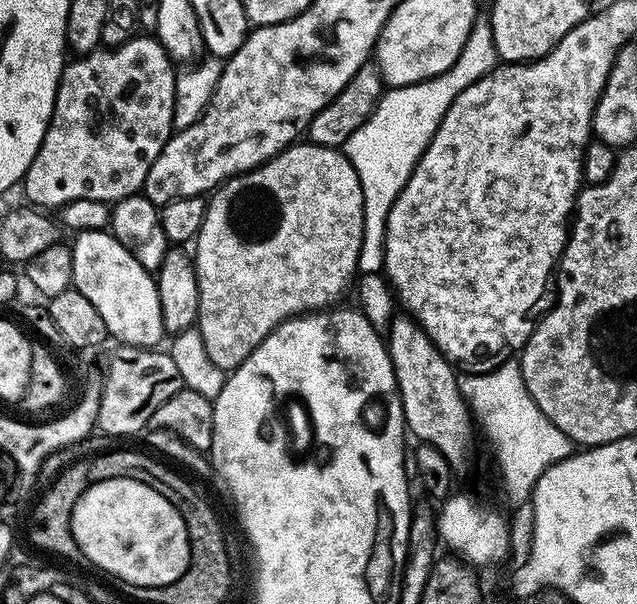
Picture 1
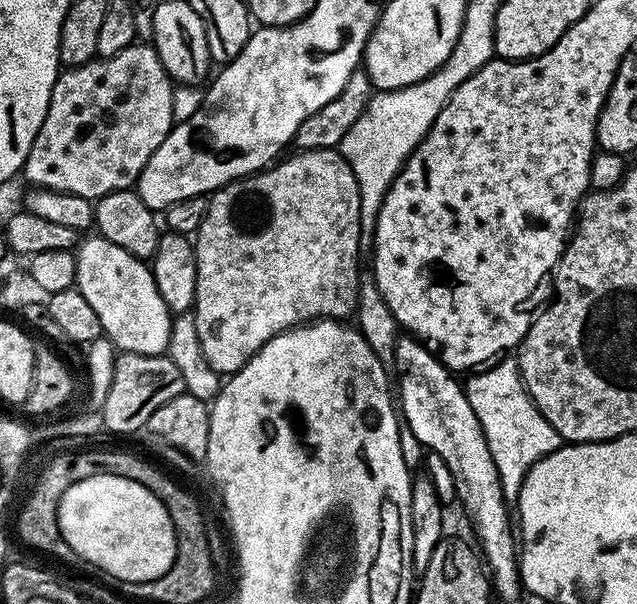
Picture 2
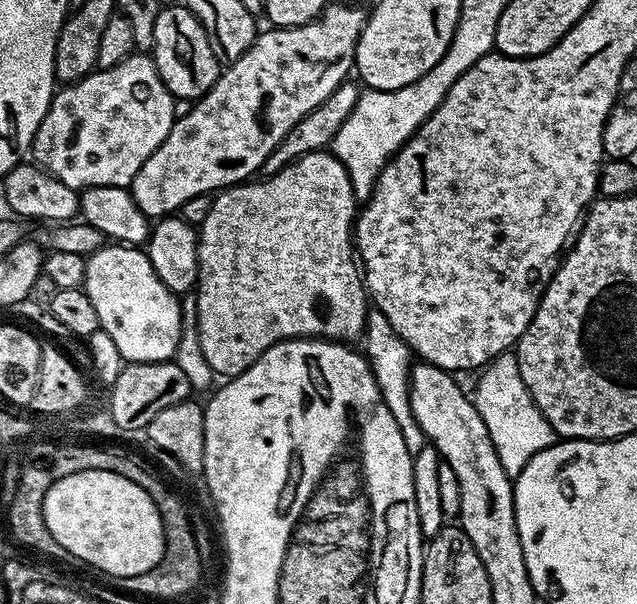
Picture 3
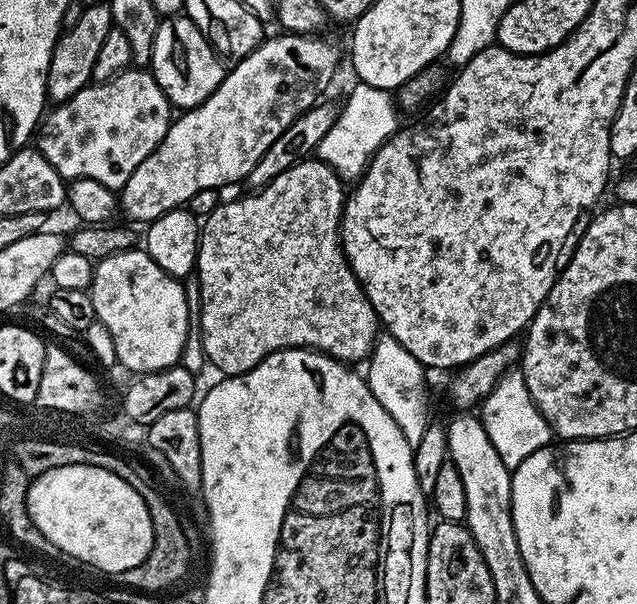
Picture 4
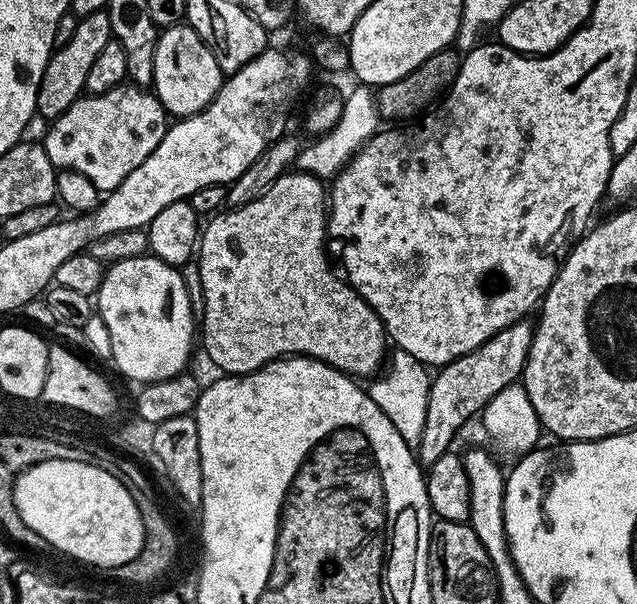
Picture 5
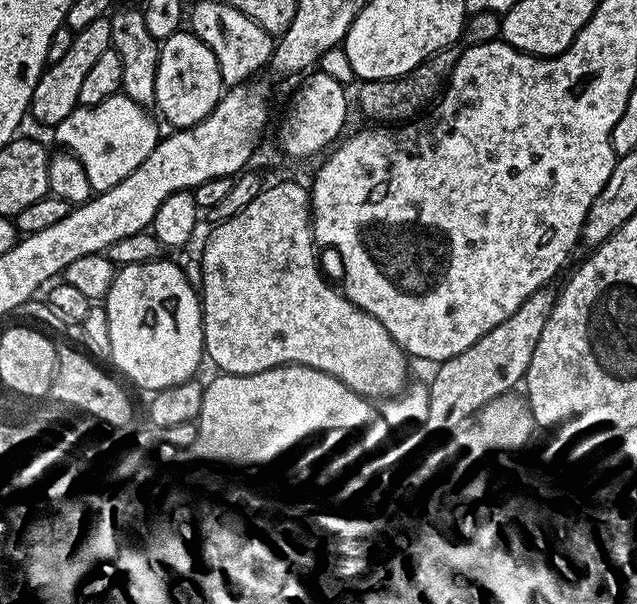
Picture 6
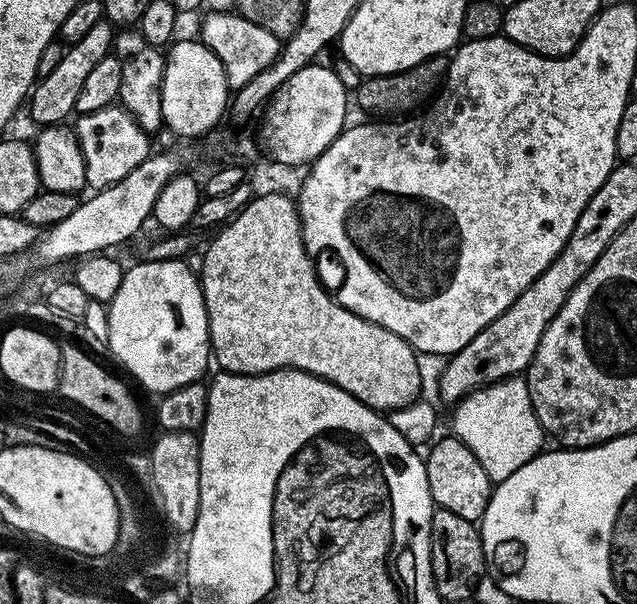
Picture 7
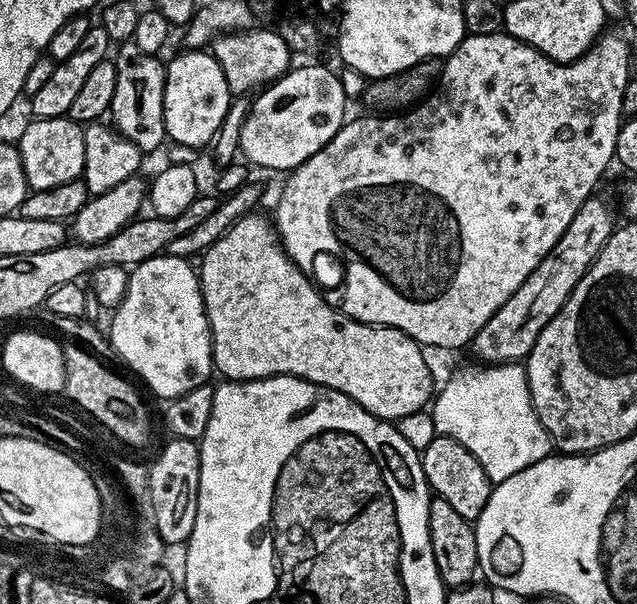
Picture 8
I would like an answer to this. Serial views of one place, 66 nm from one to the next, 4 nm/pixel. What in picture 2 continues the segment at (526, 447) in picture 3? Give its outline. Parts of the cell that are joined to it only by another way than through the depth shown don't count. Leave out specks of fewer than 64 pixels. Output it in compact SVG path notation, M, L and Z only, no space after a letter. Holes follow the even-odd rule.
M503 357L490 367L469 375L464 385L467 401L483 428L491 457L499 472L503 498L512 506L520 501L525 474L546 454L563 447L564 441L554 426L537 410L521 378L519 359L510 357Z

